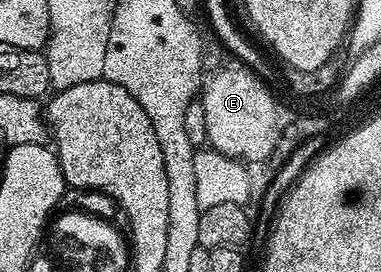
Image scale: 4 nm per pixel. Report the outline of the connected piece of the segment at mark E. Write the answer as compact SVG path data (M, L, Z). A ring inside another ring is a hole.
M224 73L224 75L220 75L214 83L212 83L212 87L208 89L208 95L200 95L200 102L204 107L204 113L206 113L206 131L208 141L213 143L217 148L222 149L229 157L236 155L243 156L263 156L268 154L270 151L270 147L274 145L274 141L276 141L276 109L274 109L274 103L272 103L275 98L271 88L266 87L265 83L261 80L261 76L259 74L254 73L253 75L244 75L244 73Z

